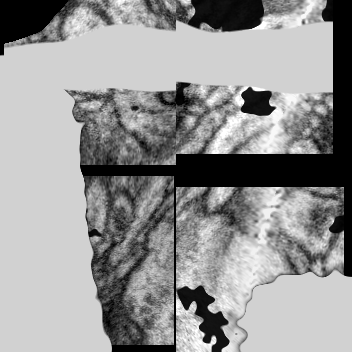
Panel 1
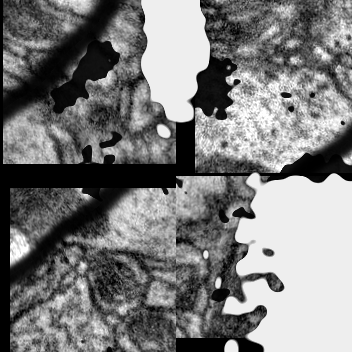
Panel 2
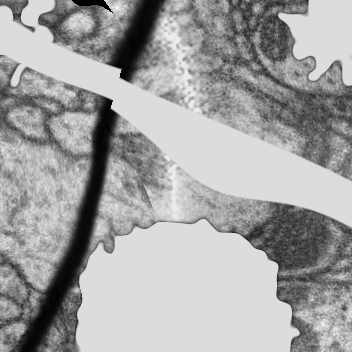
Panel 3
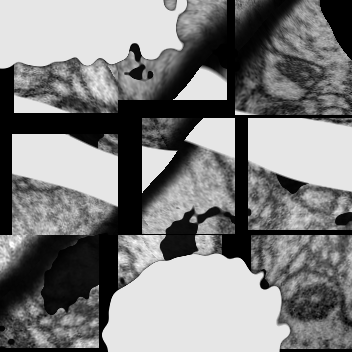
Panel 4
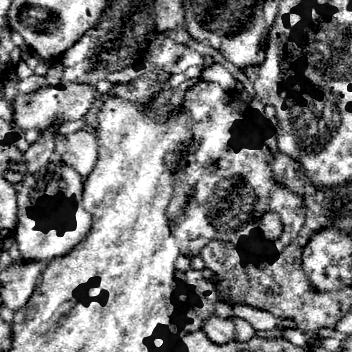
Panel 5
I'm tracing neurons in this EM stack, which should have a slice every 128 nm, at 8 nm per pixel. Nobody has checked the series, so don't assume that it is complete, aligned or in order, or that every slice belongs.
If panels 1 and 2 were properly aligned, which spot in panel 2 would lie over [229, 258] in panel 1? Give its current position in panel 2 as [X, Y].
[128, 203]

